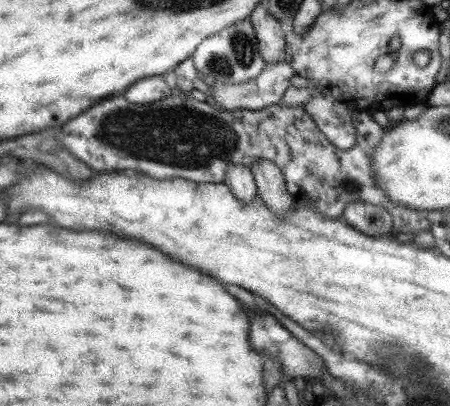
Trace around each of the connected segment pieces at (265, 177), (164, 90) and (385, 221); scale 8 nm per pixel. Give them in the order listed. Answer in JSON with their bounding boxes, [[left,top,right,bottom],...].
[[253,158,295,214],[123,75,172,104],[342,202,394,236]]

